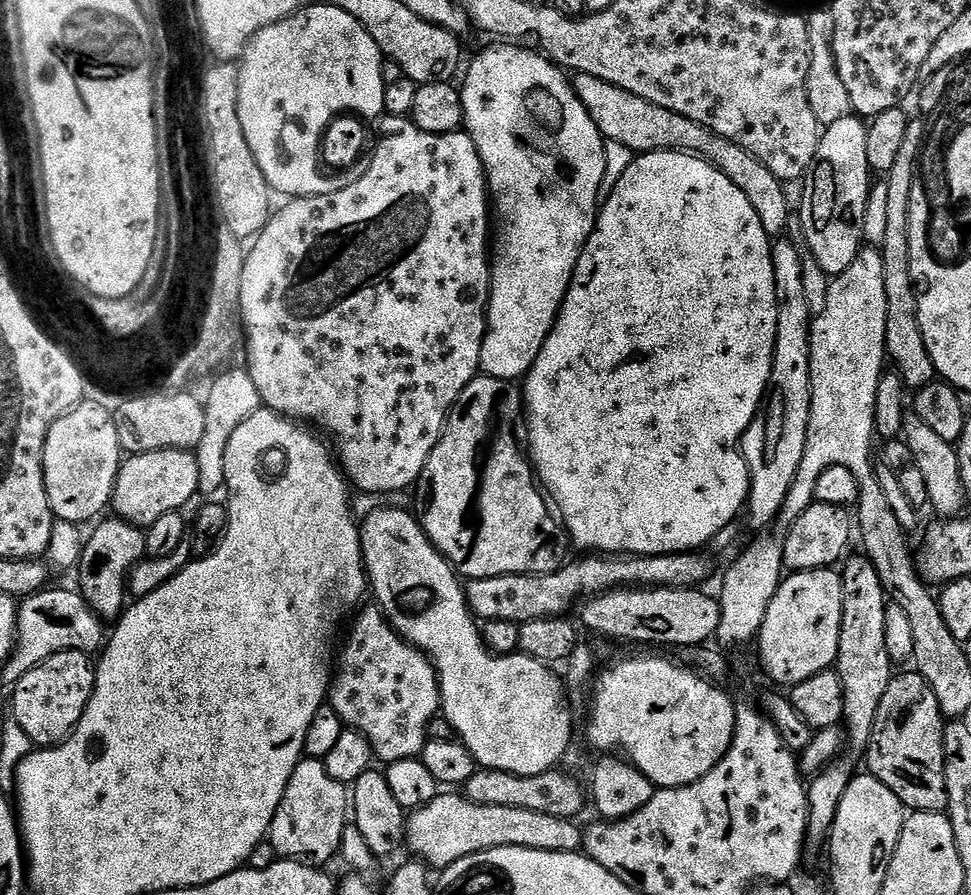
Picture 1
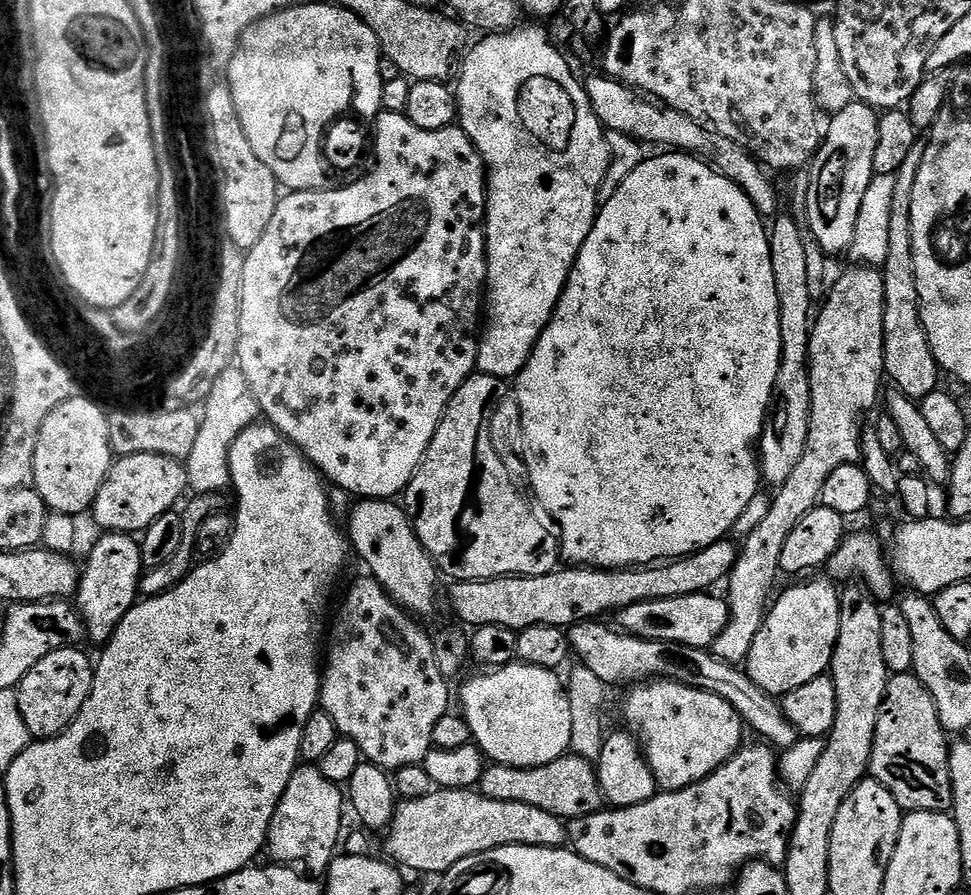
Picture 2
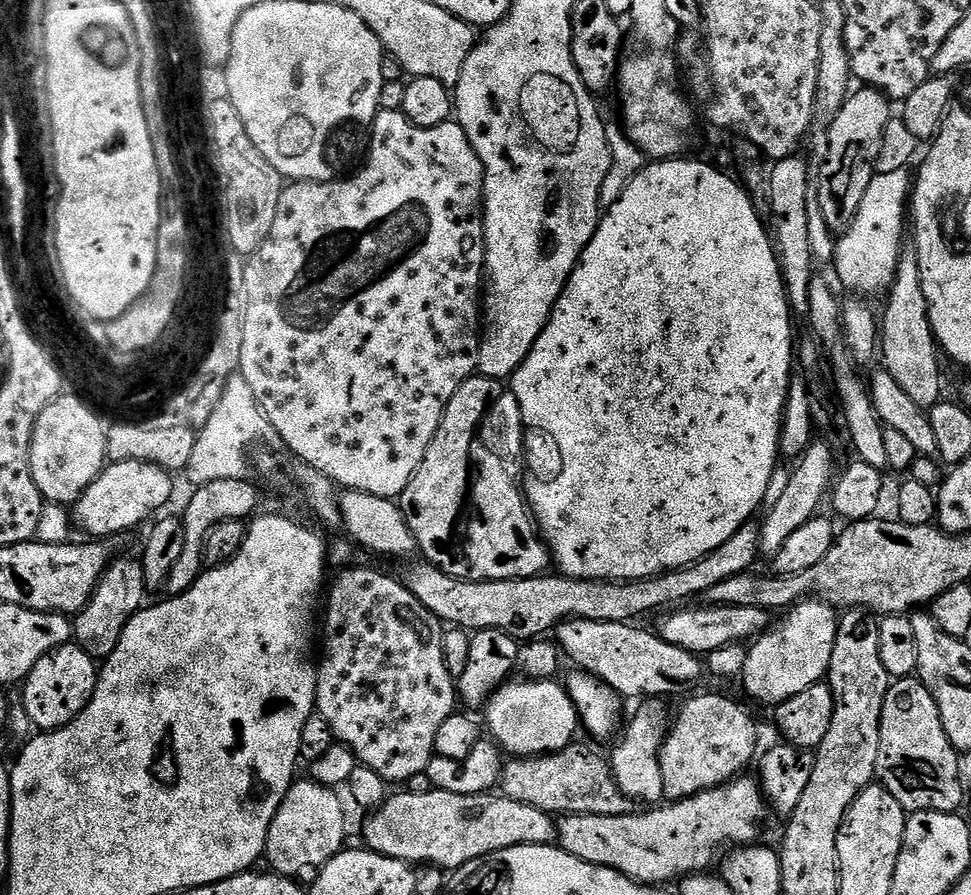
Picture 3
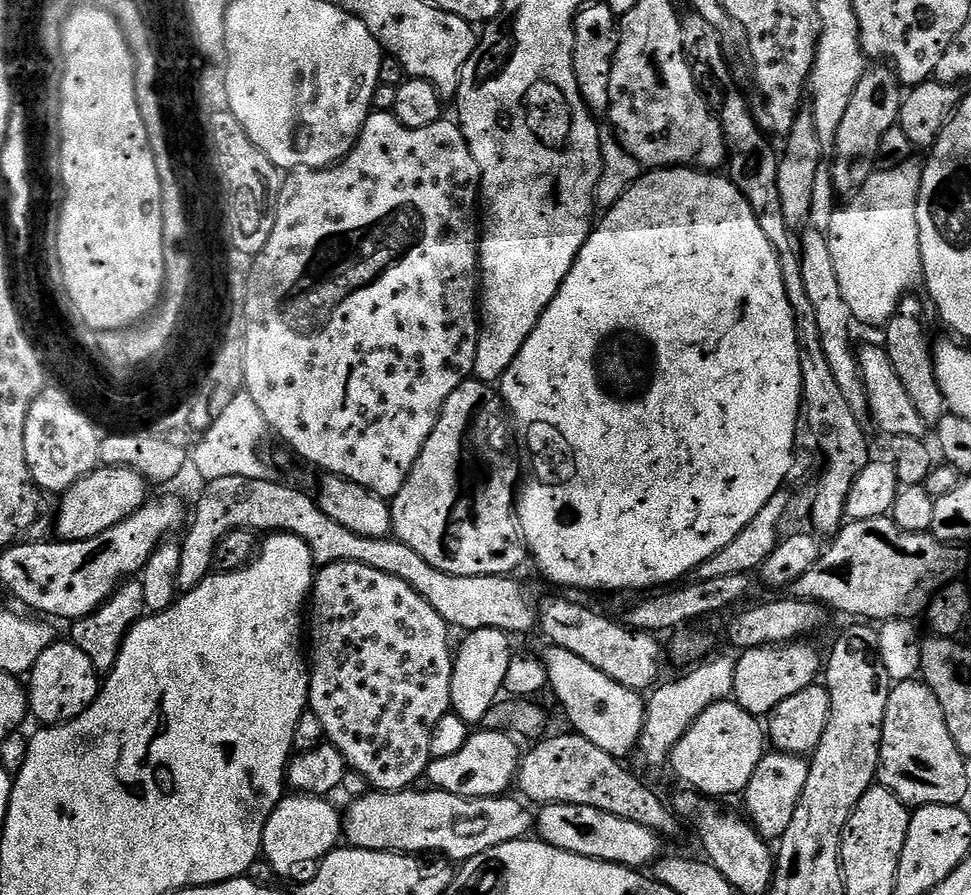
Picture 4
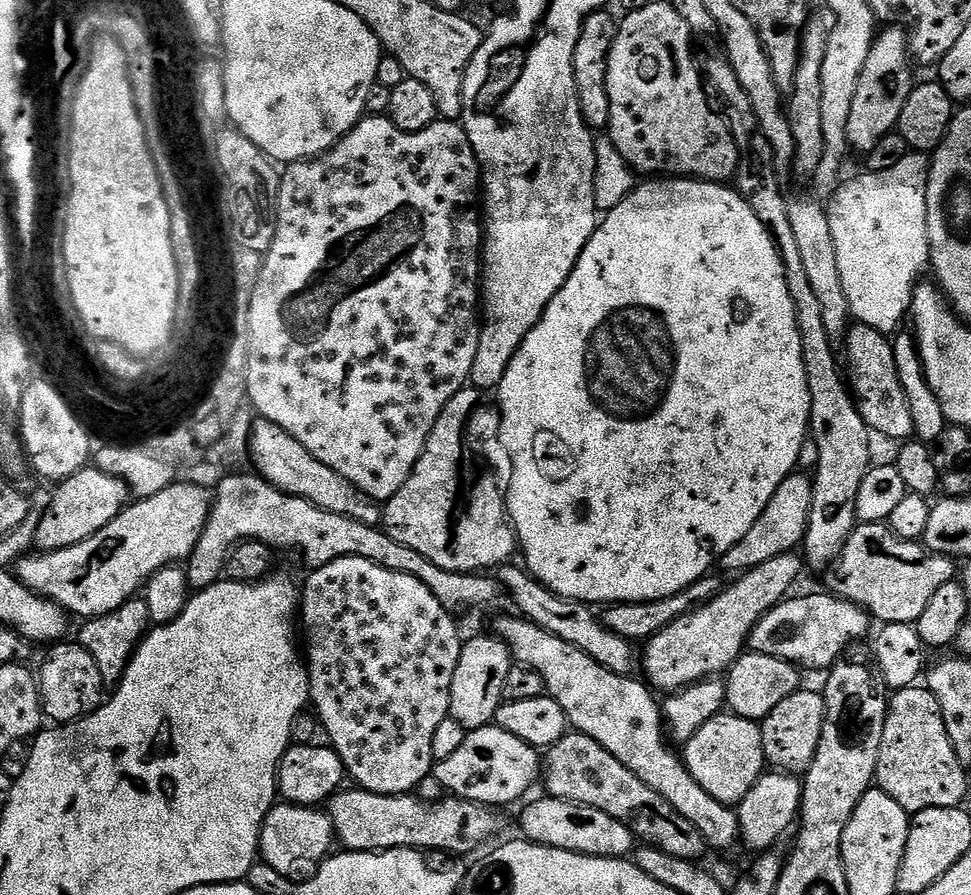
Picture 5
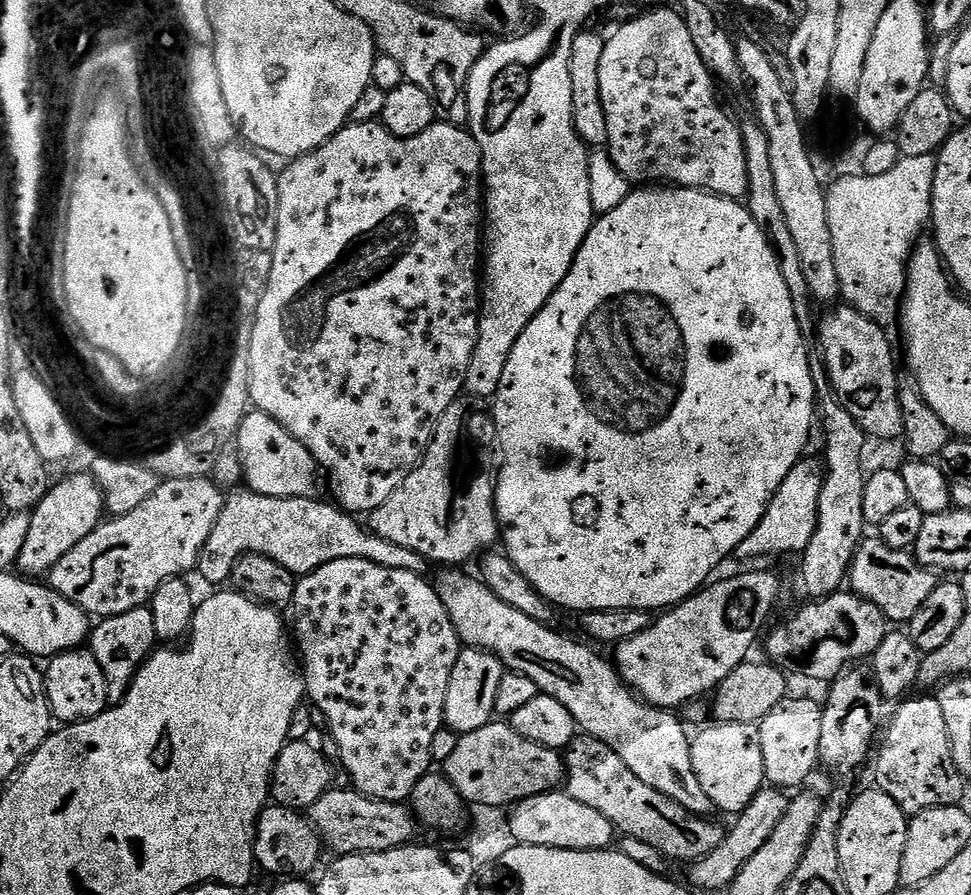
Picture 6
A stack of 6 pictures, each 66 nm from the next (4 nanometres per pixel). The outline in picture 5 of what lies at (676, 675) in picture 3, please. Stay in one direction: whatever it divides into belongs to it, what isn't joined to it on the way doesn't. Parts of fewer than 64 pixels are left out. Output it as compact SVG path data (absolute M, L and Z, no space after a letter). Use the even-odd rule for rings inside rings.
M509 562L495 569L494 576L501 589L516 603L516 608L523 619L537 624L542 630L562 638L562 642L570 642L578 650L582 650L598 666L610 670L619 676L627 676L632 668L633 645L626 638L606 630L603 619L596 616L587 604L580 604L577 600L567 600L554 594L545 584L539 584L523 567L515 568L515 563Z

